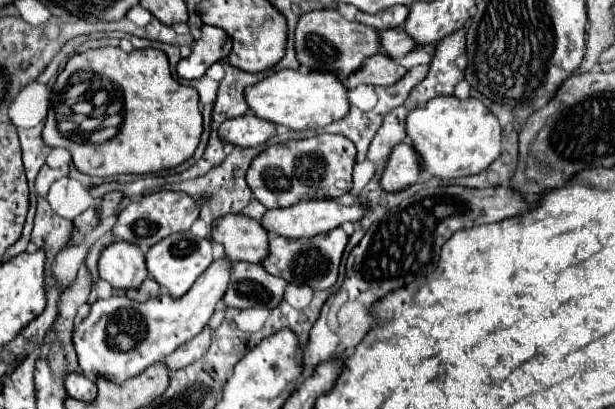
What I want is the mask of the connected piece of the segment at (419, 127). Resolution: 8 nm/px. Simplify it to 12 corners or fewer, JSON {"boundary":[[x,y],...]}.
{"boundary":[[430,99],[406,133],[424,171],[476,175],[500,155],[480,99]]}

